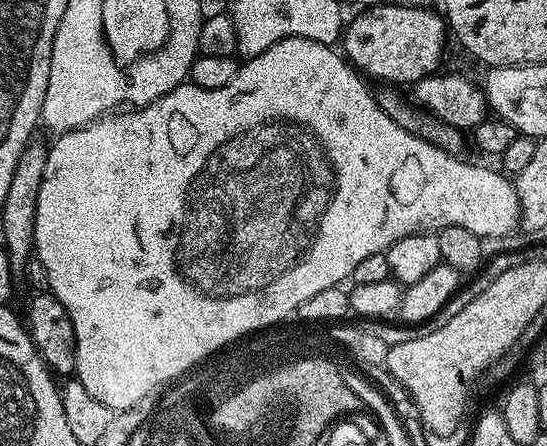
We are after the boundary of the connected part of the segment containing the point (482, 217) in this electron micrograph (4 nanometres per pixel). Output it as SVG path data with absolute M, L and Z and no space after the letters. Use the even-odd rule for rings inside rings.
M287 37L278 41L275 45L269 46L261 54L257 54L251 59L244 59L240 63L237 74L229 86L221 86L217 90L205 90L198 88L195 84L184 82L177 85L169 94L157 98L153 103L147 104L144 108L131 108L130 110L119 110L114 114L100 116L91 124L84 124L82 128L73 128L70 132L64 132L54 137L55 145L52 143L47 150L47 161L45 162L45 178L41 182L41 190L37 194L37 218L35 219L35 251L34 255L45 266L45 271L49 278L50 293L56 296L65 306L69 318L73 322L75 337L77 338L77 366L75 367L75 376L85 386L97 402L105 402L112 410L122 410L133 406L138 400L150 397L154 388L162 389L172 382L178 381L180 377L192 371L196 366L204 363L208 358L214 357L220 350L250 337L252 334L258 334L272 326L279 326L287 319L286 316L294 317L299 311L301 302L309 302L313 294L320 290L329 290L330 288L342 285L357 270L358 264L364 258L371 257L372 254L384 254L388 248L393 246L401 238L409 234L418 232L434 233L440 228L449 226L461 226L480 238L487 236L507 236L514 228L518 229L521 224L521 209L519 199L515 193L515 185L502 171L494 172L491 168L482 168L479 164L466 164L465 161L459 160L458 155L446 152L444 148L438 148L436 144L430 144L428 140L423 140L420 136L414 136L409 130L405 130L379 104L376 93L367 89L368 81L356 69L352 68L350 63L332 45L322 44L321 42L311 41L303 37Z

